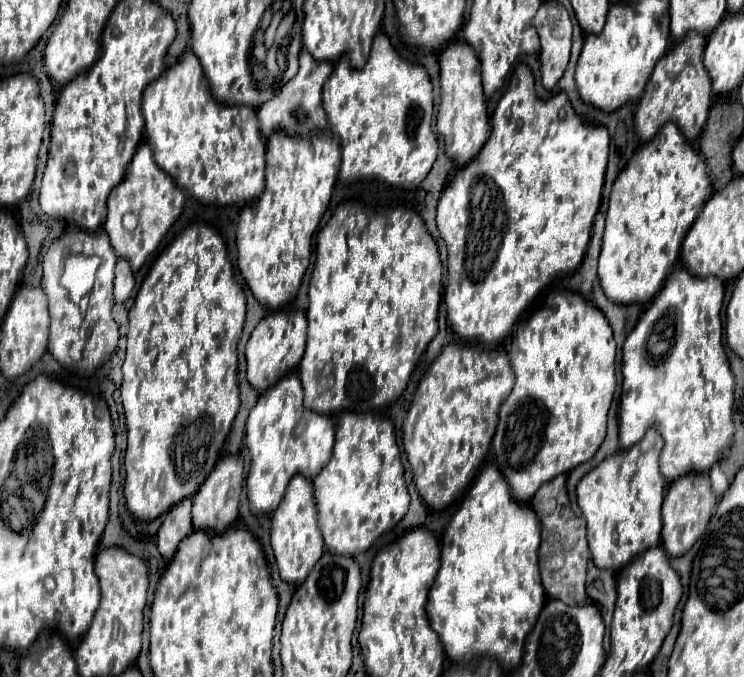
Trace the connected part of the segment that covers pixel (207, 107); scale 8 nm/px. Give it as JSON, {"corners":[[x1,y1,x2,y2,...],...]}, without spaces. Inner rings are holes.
{"corners":[[185,52,183,60,161,74,157,82,151,82,143,94,143,118,145,118,145,138,153,148,155,162,167,172,179,188,189,192,203,204,215,206,247,206,263,192,265,176,265,144,261,140,255,112,249,108,229,108,221,106,211,98,209,88,203,82,203,70,195,54]]}

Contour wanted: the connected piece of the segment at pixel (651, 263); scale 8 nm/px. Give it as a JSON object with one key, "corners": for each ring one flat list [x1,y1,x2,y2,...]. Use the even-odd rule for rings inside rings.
{"corners":[[663,126,613,184,599,256,599,284,605,296,617,304,649,304,663,288,683,238,709,196,711,182,703,156,683,142,675,126]]}

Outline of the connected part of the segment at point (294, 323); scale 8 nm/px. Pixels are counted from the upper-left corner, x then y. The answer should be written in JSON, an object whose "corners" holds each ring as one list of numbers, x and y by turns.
{"corners":[[279,310,275,314,267,314,257,328,253,330,247,342,247,382,257,390,265,392,269,386,279,382,287,372,295,370,303,352,305,352,305,338,307,338,307,316,299,312,285,312]]}

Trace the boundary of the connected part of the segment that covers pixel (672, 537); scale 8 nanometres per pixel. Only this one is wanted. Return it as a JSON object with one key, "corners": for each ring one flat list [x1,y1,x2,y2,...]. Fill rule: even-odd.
{"corners":[[687,474,679,480,675,480,665,494,663,500,663,510,661,510,661,520,663,520,663,530,661,530,661,544,665,548,665,554,669,558,679,558,685,552,691,550,691,546,699,540,699,536,705,532,709,518,715,510,715,496,709,486,709,476,707,474]]}

